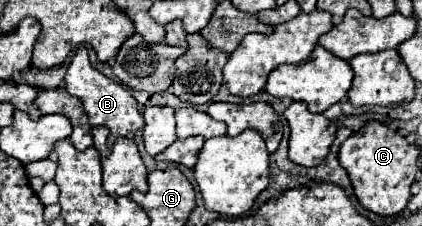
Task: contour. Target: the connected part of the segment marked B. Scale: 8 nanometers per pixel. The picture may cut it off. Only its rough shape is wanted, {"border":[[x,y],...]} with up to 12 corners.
{"border":[[78,47],[66,91],[84,103],[92,127],[110,129],[110,145],[144,125],[126,87],[90,65]]}

